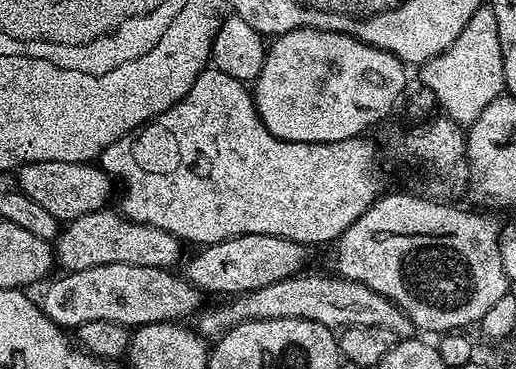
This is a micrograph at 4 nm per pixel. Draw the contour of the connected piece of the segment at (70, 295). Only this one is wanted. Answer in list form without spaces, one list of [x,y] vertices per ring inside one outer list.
[[[113,262],[105,266],[89,266],[89,270],[67,272],[60,280],[54,280],[46,285],[48,288],[43,292],[41,307],[44,314],[64,330],[74,330],[85,322],[98,320],[125,324],[131,330],[153,322],[183,322],[194,317],[205,304],[204,293],[170,268]]]

